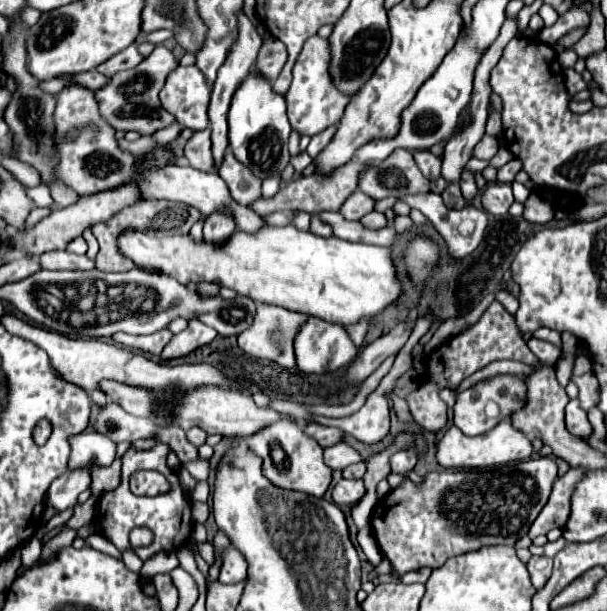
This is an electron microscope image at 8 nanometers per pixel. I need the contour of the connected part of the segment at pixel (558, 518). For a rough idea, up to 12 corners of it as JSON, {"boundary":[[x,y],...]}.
{"boundary":[[586,469],[556,479],[550,501],[530,527],[530,537],[562,529],[568,503]]}

